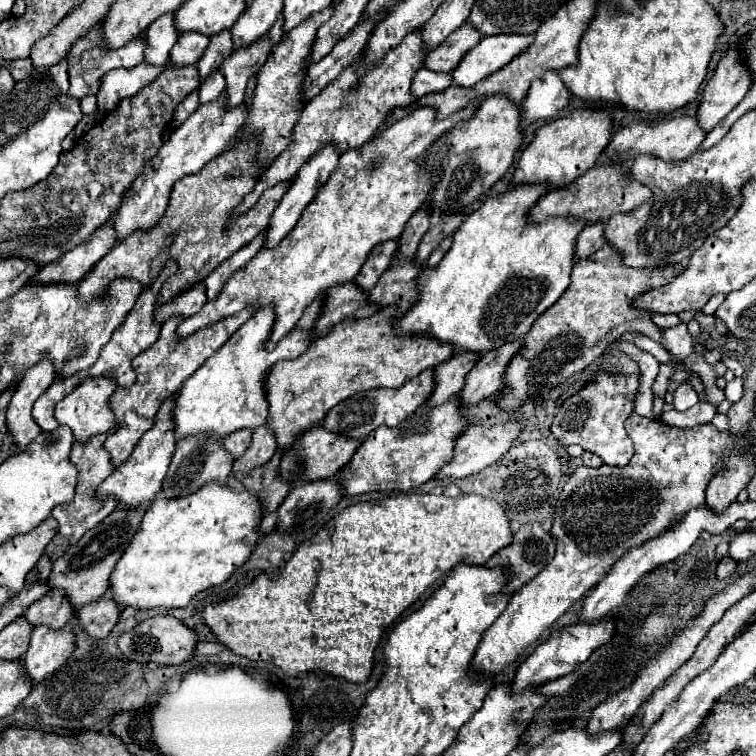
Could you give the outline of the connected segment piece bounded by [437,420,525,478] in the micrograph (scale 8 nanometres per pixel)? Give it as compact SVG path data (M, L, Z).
M509 420L505 424L497 424L497 426L491 426L491 428L485 428L485 426L471 426L455 444L455 458L453 462L445 464L437 478L465 478L465 476L471 476L471 474L477 474L481 472L483 468L491 466L493 462L497 462L511 446L513 442L517 440L517 436L523 432L525 428L525 422L519 422L519 420Z

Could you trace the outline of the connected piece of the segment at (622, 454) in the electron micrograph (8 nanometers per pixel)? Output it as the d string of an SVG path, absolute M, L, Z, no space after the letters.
M599 372L595 382L585 384L579 392L575 392L561 404L559 412L553 418L551 434L565 446L577 444L583 450L597 454L609 466L627 466L627 462L633 456L633 444L623 424L633 414L637 386L637 374L621 376L611 372Z

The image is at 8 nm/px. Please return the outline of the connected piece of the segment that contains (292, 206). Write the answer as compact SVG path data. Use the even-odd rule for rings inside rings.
M323 146L323 150L319 150L319 154L315 154L315 158L311 158L311 162L307 162L307 166L303 166L303 170L299 170L299 174L297 174L297 176L293 178L293 182L291 182L289 192L283 196L283 200L279 202L277 210L275 210L273 216L271 216L269 226L265 228L265 232L267 232L265 246L267 246L267 248L277 246L277 244L295 228L295 224L299 222L303 210L309 206L309 202L315 198L317 190L329 180L329 176L331 176L333 170L337 168L337 162L339 162L339 152L335 150L335 146Z

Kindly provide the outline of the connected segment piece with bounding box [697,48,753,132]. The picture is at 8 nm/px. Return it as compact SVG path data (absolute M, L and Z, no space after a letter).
M731 48L703 90L697 112L699 124L709 132L737 106L739 100L743 100L751 84L751 74L747 74L747 70L743 70L743 62L739 62L739 50Z

